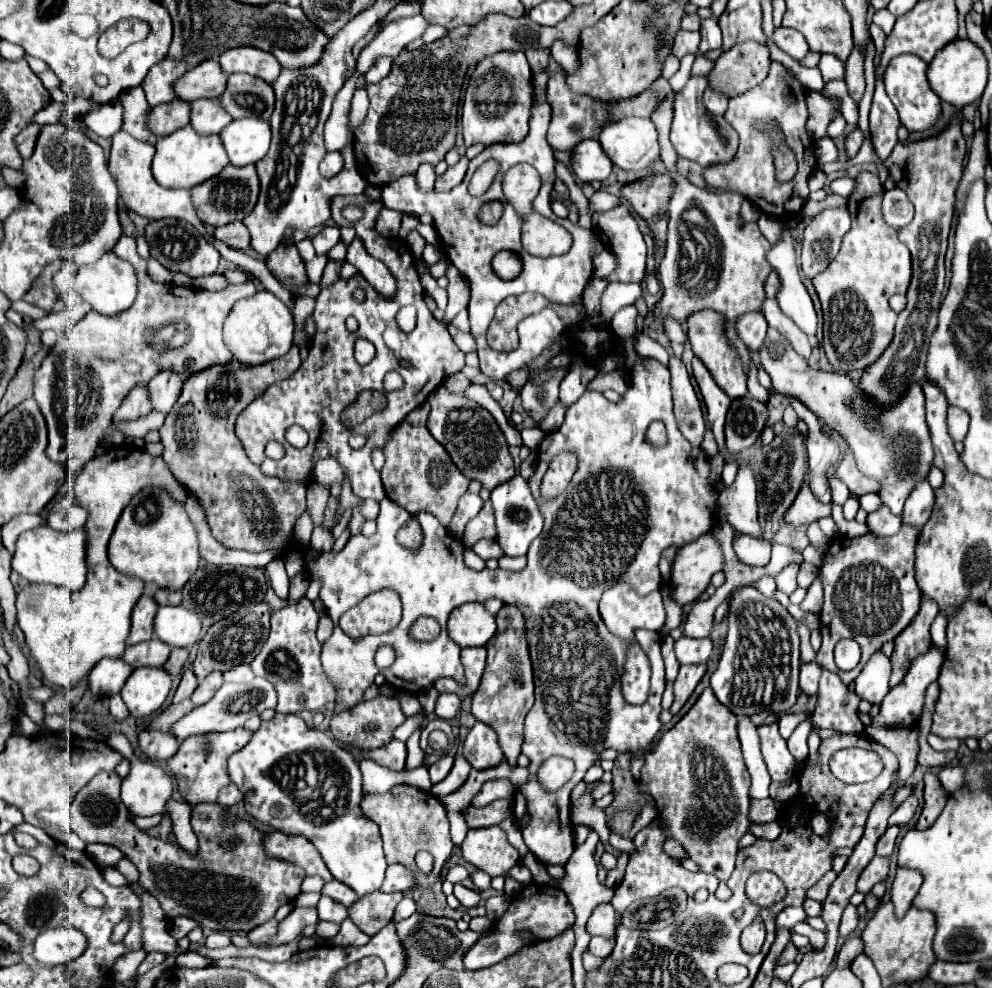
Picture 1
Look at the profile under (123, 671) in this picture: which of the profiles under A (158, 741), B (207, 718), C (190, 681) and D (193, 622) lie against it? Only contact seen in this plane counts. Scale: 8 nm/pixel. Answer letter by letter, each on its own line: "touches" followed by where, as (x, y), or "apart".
A: apart
B: apart
C: apart
D: apart

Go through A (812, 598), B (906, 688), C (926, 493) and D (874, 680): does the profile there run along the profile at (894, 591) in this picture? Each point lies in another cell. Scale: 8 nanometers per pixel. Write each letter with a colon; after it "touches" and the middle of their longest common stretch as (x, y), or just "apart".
A: touches (823, 591)
B: apart
C: touches (911, 524)
D: touches (866, 664)

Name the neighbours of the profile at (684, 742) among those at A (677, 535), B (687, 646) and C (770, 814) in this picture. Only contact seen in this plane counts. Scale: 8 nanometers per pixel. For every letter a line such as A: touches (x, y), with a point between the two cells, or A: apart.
A: touches (650, 747)
B: apart
C: touches (748, 812)

